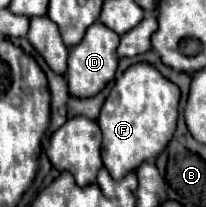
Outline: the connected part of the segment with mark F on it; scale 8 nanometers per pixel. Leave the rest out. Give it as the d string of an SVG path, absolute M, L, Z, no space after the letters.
M145 62L127 68L115 82L97 118L103 132L103 166L109 170L111 178L121 180L125 174L135 172L143 162L155 162L155 158L167 148L177 126L179 96L179 88L165 80L155 66Z

